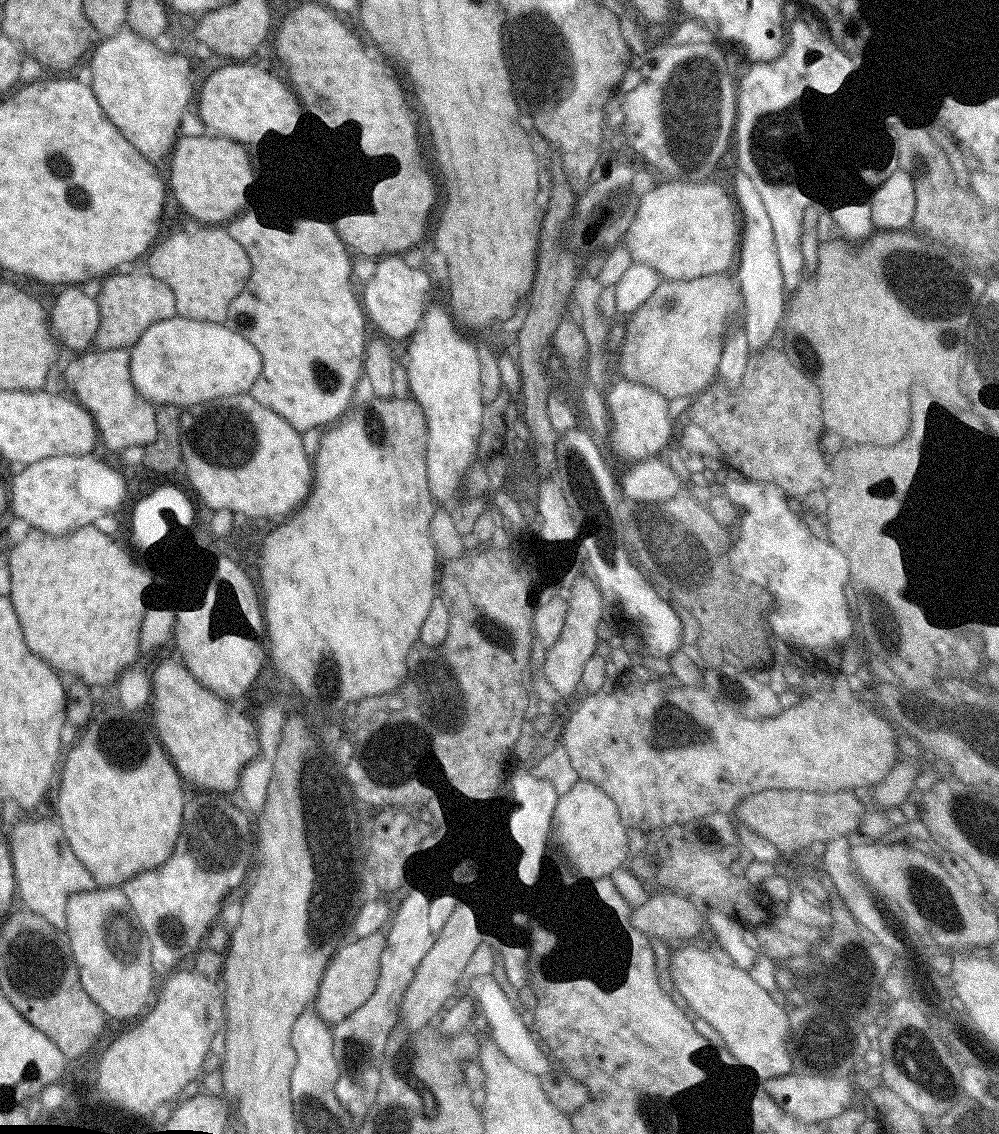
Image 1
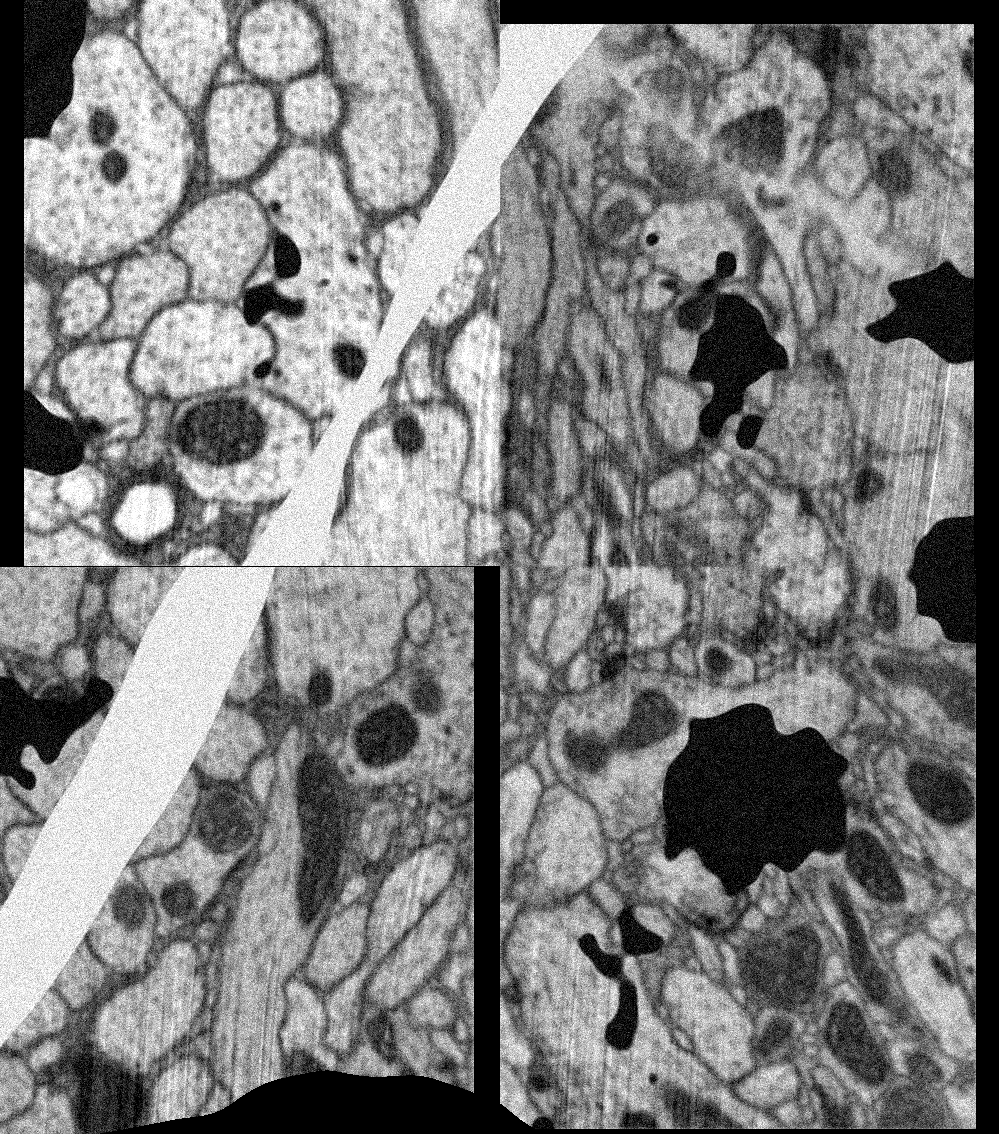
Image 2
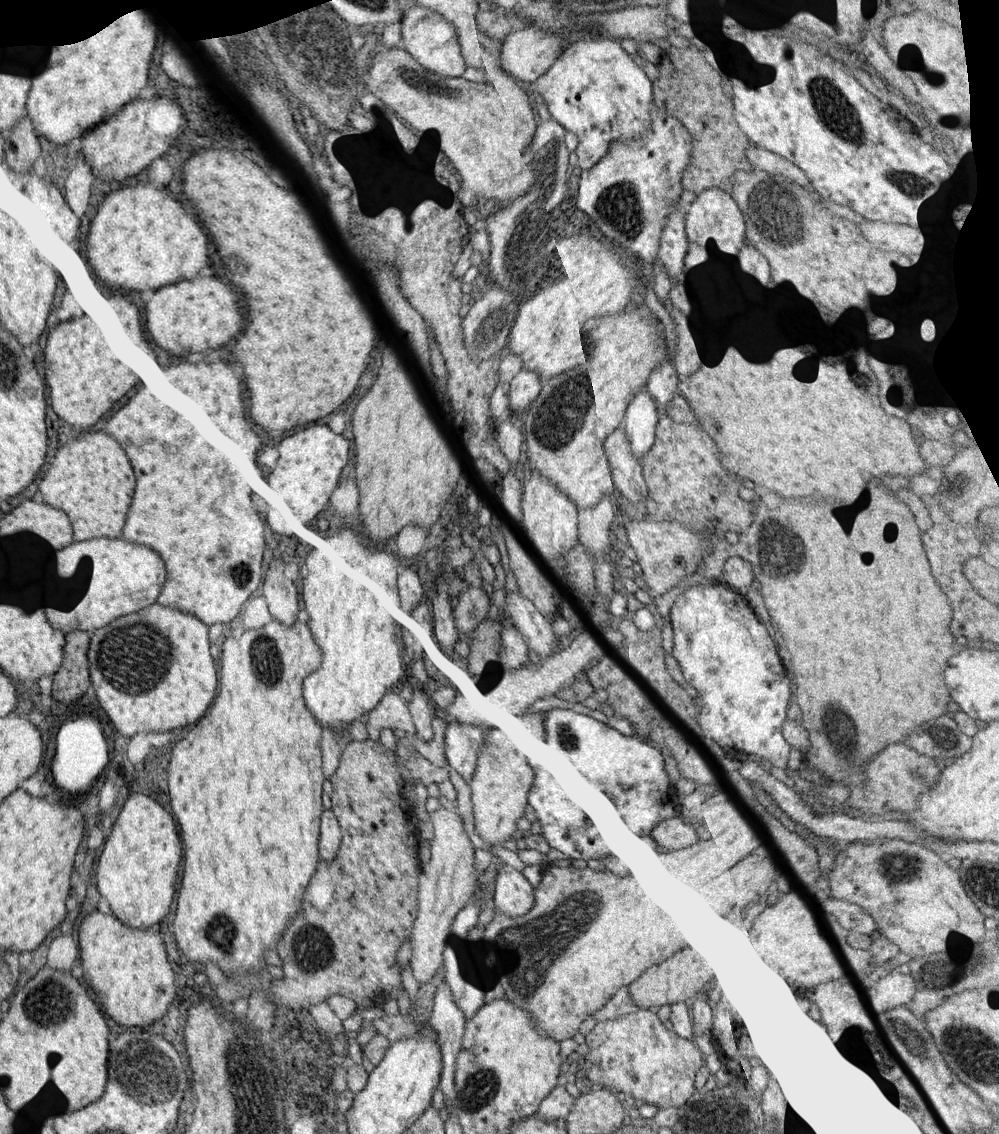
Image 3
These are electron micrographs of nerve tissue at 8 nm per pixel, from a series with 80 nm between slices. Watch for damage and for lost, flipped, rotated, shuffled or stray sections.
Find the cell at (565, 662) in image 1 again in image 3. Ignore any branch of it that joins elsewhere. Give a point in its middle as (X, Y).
(499, 791)

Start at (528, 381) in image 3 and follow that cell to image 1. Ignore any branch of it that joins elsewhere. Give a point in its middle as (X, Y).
(637, 284)

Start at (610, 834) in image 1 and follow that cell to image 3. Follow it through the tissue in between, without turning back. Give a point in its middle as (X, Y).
(505, 1072)

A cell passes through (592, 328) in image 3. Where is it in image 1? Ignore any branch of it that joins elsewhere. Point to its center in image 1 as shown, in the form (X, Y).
(675, 337)

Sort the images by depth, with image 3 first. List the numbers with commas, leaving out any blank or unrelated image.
3, 2, 1

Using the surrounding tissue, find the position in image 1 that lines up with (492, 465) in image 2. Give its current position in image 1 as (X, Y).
(447, 476)

